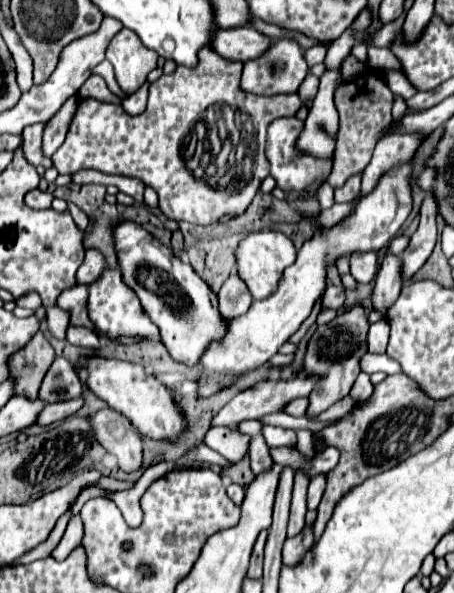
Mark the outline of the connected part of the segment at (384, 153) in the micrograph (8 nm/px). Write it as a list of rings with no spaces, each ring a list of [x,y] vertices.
[[[388,135],[382,137],[374,149],[374,157],[364,169],[362,175],[362,191],[360,195],[366,195],[372,191],[372,187],[378,183],[378,177],[388,171],[388,167],[398,165],[402,161],[408,161],[412,153],[420,147],[422,135]]]

